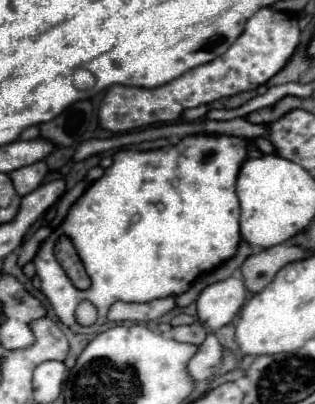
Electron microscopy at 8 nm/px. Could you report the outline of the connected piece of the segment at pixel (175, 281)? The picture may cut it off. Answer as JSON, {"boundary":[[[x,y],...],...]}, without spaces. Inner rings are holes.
{"boundary":[[[212,135],[184,137],[178,145],[170,147],[168,151],[118,151],[114,155],[112,167],[108,167],[104,177],[94,181],[88,187],[88,191],[70,207],[58,233],[48,237],[38,249],[38,255],[34,257],[36,273],[42,279],[42,293],[48,297],[60,321],[76,333],[96,333],[100,325],[106,323],[106,311],[110,309],[110,303],[118,299],[130,303],[148,303],[154,299],[180,295],[192,285],[192,281],[216,269],[224,261],[232,259],[240,243],[240,207],[236,201],[234,183],[238,167],[242,165],[242,159],[246,155],[260,155],[260,151],[242,137],[212,139]],[[58,235],[68,235],[72,239],[76,253],[92,281],[92,287],[88,291],[76,289],[64,273],[64,269],[60,267],[60,263],[56,261],[54,243]],[[80,301],[90,301],[98,309],[98,319],[90,327],[82,327],[74,317],[74,311]]]}

